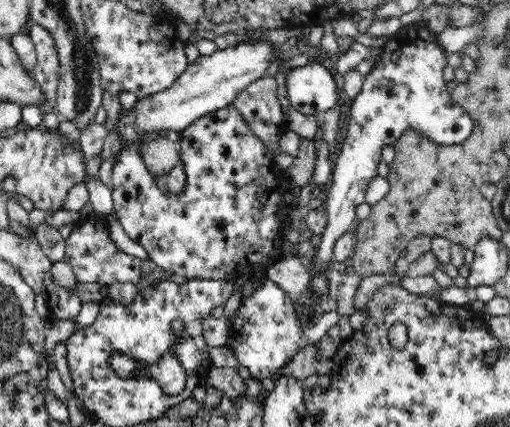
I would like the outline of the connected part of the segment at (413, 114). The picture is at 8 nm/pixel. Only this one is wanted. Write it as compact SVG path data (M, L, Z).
M420 21L389 36L375 66L364 76L362 89L351 101L346 138L333 168L332 183L327 184L324 201L327 226L317 237L314 265L309 270L312 292L318 296L329 293L325 273L335 264L334 243L357 219L356 207L365 202L369 180L378 173L382 149L396 143L396 139L400 139L409 128L419 130L424 137L445 146L462 143L473 134L470 114L452 101L451 85L442 76L447 60L445 49L437 43L437 35L430 33L430 28Z

